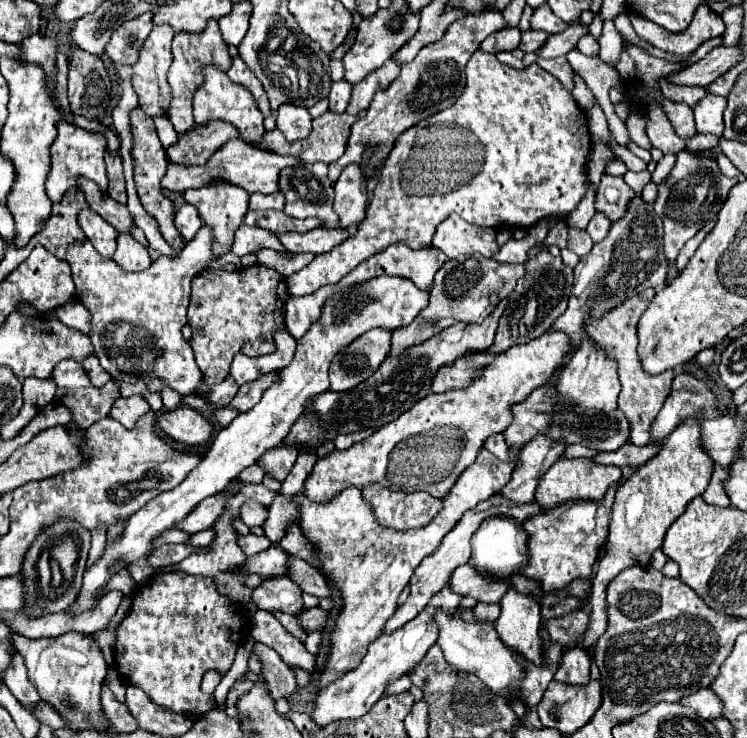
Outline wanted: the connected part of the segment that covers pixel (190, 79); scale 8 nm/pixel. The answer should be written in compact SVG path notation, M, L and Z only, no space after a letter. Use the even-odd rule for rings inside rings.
M208 20L206 28L200 34L176 32L174 42L172 42L172 56L174 56L174 62L172 62L170 72L168 72L168 84L170 84L170 90L172 90L168 118L174 124L176 132L186 132L194 126L192 94L202 84L202 66L204 64L216 64L222 70L228 70L232 58L228 54L228 48L226 48L224 40L222 40L222 34L220 34L220 28L218 28L216 20Z

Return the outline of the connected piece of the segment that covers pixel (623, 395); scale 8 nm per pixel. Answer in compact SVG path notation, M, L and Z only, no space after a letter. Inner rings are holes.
M646 290L642 294L636 294L636 296L628 298L620 306L608 310L602 318L588 318L586 320L586 332L598 344L602 344L602 348L606 348L612 358L618 360L618 376L620 376L620 382L622 382L622 390L620 390L620 396L618 396L618 408L630 420L630 430L632 430L630 440L638 446L650 442L652 422L656 420L660 408L664 406L664 402L666 402L666 398L672 390L672 380L674 380L674 372L664 372L664 374L658 374L658 376L648 376L646 372L642 372L640 360L638 360L638 354L636 354L636 346L638 346L636 324L638 324L642 312L648 308L654 294L656 294L654 290Z

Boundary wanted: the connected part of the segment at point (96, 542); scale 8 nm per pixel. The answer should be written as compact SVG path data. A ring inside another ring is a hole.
M101 526L100 528L91 532L92 541L86 567L91 566L102 555L104 546L106 545L107 541L106 531L106 526Z

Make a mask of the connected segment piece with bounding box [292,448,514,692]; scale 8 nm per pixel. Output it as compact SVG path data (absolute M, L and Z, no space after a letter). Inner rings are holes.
M482 448L478 462L474 462L474 466L470 466L470 470L466 470L466 474L458 478L454 490L446 494L442 514L438 514L438 518L434 518L430 526L408 532L378 526L378 522L374 522L370 506L364 504L360 490L354 486L344 488L326 502L312 502L304 492L292 496L292 500L298 502L300 530L312 544L314 558L318 560L318 570L332 582L334 588L338 588L342 596L342 608L330 632L330 650L324 670L320 672L318 692L362 662L368 646L382 634L384 624L398 608L396 600L408 584L414 568L422 562L422 558L426 558L440 546L442 538L458 524L466 510L500 492L510 482L512 472L512 462L500 462L498 458L492 458L486 448Z

